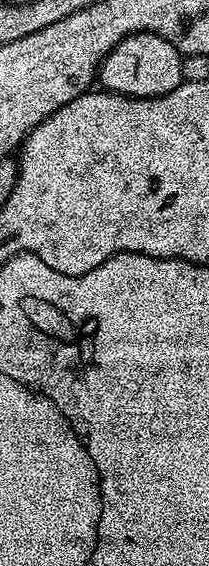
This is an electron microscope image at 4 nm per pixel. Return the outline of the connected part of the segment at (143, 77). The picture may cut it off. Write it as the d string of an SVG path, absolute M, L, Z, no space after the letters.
M133 34L104 59L98 67L97 81L101 89L112 94L127 94L130 98L159 98L175 90L183 81L184 55L168 40L155 34Z

